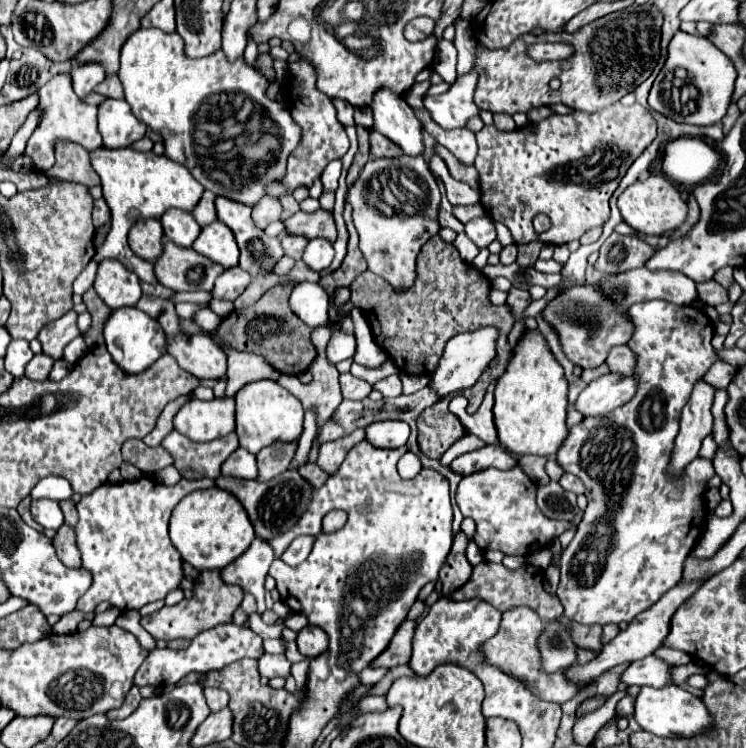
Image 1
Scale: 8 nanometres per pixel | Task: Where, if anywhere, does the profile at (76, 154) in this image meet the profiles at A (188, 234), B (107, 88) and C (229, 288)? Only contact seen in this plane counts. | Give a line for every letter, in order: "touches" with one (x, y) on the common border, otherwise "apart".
A: apart
B: apart
C: apart

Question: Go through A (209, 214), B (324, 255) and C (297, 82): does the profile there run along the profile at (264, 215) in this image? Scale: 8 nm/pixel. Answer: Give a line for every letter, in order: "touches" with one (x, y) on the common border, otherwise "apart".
A: apart
B: apart
C: touches (273, 197)

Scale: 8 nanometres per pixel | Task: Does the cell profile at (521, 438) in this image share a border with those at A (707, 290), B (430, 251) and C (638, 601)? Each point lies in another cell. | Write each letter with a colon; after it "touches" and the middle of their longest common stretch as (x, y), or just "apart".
A: apart
B: touches (506, 365)
C: touches (563, 443)

